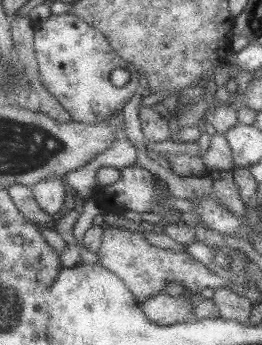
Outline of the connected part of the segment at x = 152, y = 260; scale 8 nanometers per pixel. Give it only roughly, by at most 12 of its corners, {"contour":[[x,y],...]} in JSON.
{"contour":[[105,226],[97,263],[138,303],[167,282],[200,292],[230,287],[186,251]]}

